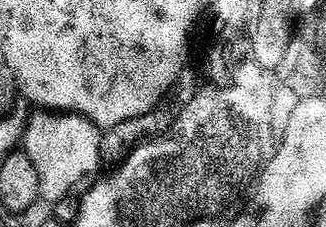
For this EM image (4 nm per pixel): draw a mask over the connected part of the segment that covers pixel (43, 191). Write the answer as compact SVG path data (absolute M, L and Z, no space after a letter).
M34 110L26 120L26 133L20 136L21 147L36 166L38 195L43 201L53 202L71 195L74 187L89 172L97 173L100 161L102 132L98 125L72 112Z

